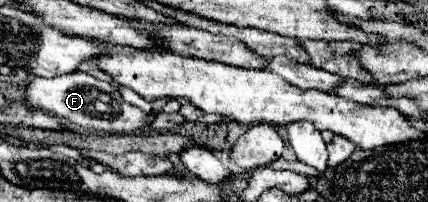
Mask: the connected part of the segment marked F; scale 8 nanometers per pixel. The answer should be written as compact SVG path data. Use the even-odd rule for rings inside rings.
M71 72L55 78L35 78L25 88L27 104L43 110L55 118L61 118L67 126L83 128L83 130L99 130L105 134L133 134L153 120L153 114L145 114L139 108L127 104L119 90L115 90L109 82L101 82L83 72Z

